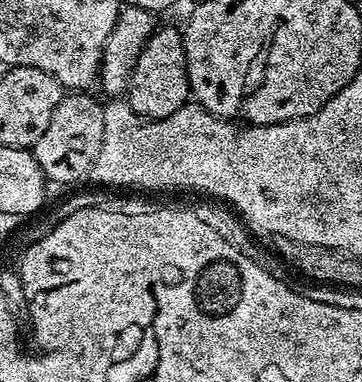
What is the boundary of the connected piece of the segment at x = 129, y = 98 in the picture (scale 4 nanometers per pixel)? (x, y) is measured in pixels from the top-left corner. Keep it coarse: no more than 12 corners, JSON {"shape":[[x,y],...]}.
{"shape":[[157,29],[131,72],[126,101],[145,120],[190,98],[181,31]]}

